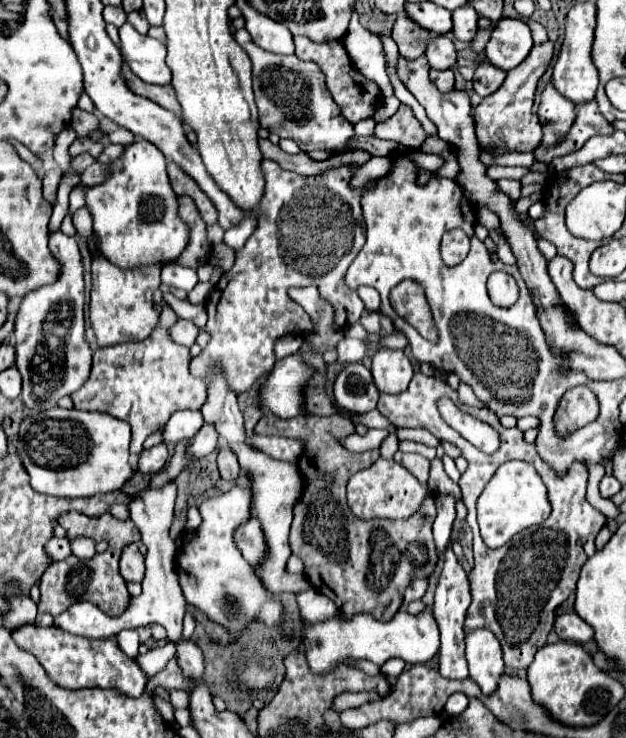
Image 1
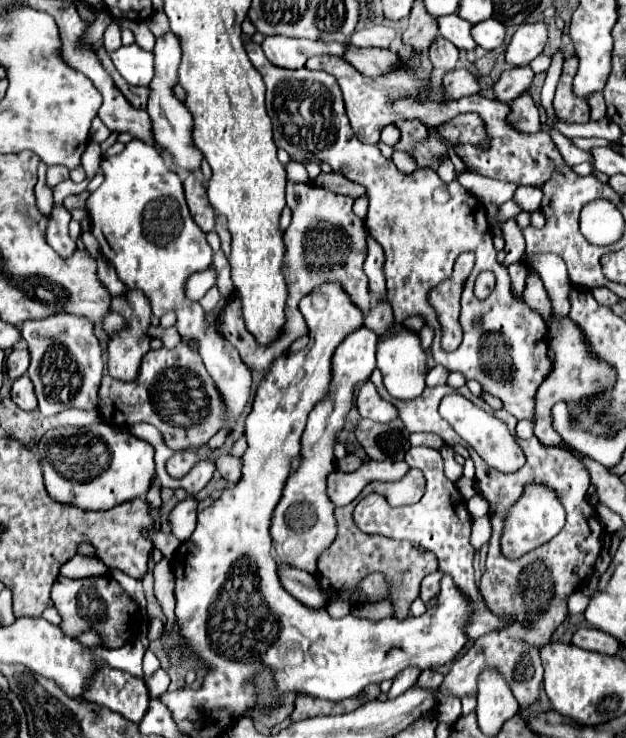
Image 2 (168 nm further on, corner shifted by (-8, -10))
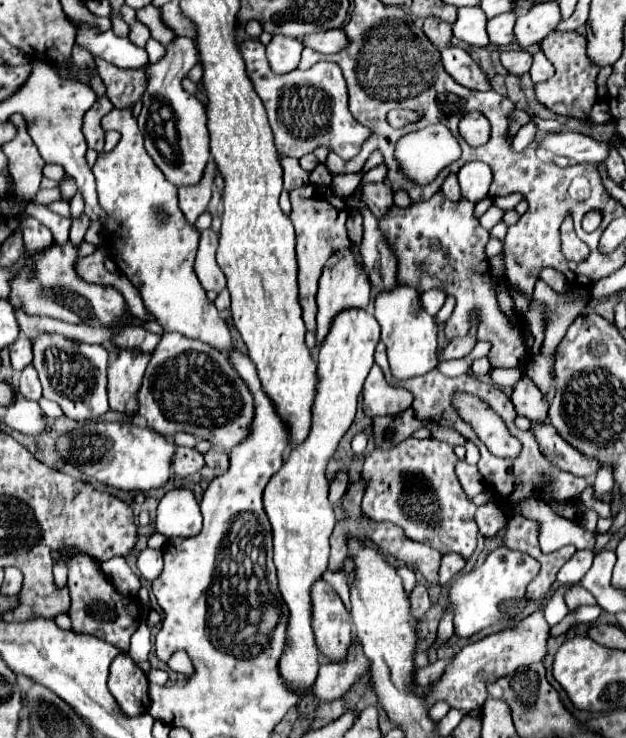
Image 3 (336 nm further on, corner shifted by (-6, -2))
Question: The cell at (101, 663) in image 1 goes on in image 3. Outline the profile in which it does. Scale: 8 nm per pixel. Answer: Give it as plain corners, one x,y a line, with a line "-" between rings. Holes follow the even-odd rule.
117,655
111,661
109,673
109,691
117,699
123,713
137,717
147,713
149,695
147,695
147,675
145,671
127,655

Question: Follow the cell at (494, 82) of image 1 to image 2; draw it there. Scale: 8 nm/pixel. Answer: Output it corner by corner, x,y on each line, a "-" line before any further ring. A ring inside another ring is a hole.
511,67
511,69
505,69
499,77
499,81
493,85
493,95
497,101
501,103
511,103
519,93
523,93
531,81
533,81
533,71
531,67

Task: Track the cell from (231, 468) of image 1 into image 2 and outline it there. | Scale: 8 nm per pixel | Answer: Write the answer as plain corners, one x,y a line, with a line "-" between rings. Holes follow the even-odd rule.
221,455
217,457
217,471
227,479
227,483
235,485
237,479
241,479
241,457
233,457
233,455

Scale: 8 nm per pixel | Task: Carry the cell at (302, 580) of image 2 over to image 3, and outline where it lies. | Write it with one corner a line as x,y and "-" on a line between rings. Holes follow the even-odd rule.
325,581
313,585
313,631
325,661
343,663
351,641
351,619
341,597

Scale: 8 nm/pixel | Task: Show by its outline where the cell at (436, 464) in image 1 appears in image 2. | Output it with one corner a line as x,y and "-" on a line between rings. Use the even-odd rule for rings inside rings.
477,493
477,495
475,495
475,499
471,499
471,501
469,501
469,513
471,513
471,515
475,515
475,519
479,519
479,517
487,515
487,511
489,511
487,501

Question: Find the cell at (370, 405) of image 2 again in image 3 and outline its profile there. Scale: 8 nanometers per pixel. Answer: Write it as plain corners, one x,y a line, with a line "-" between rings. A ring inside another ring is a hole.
373,365
363,385
363,411
367,417
399,415
411,407
411,393
401,387
391,387
379,365

